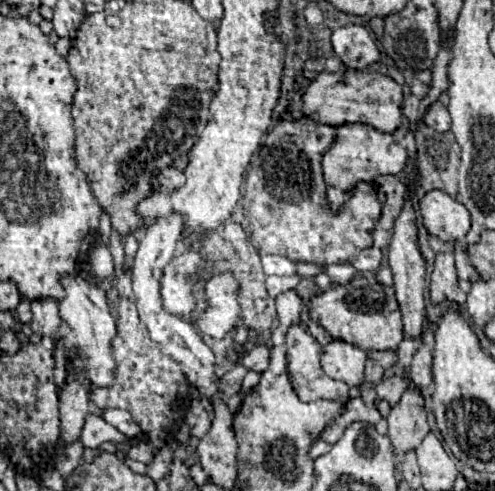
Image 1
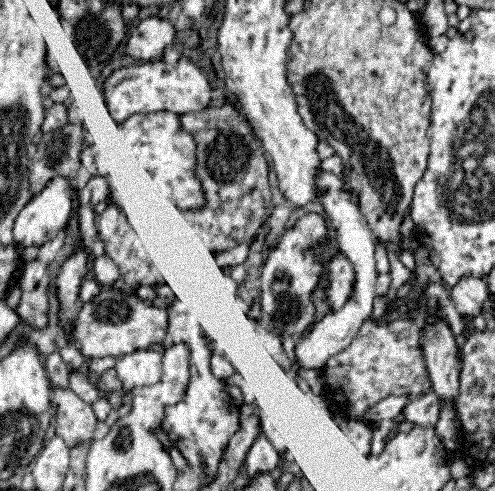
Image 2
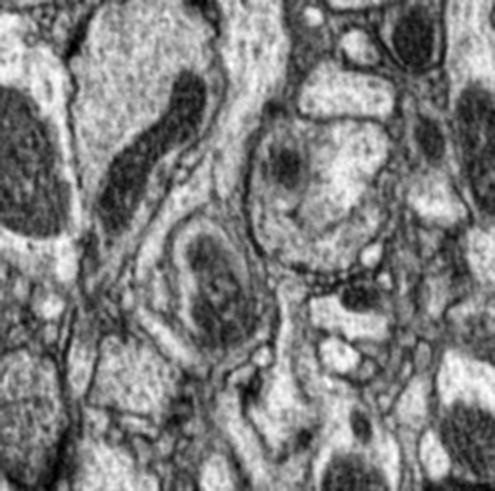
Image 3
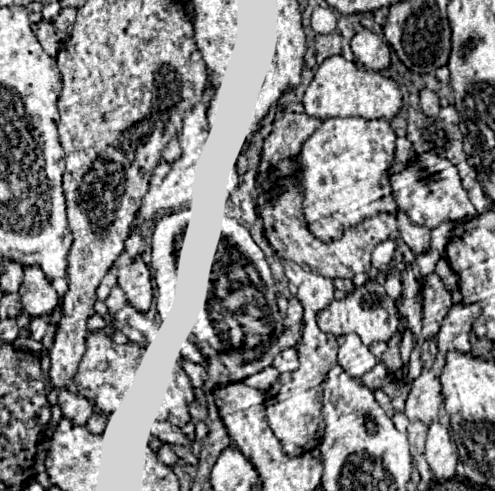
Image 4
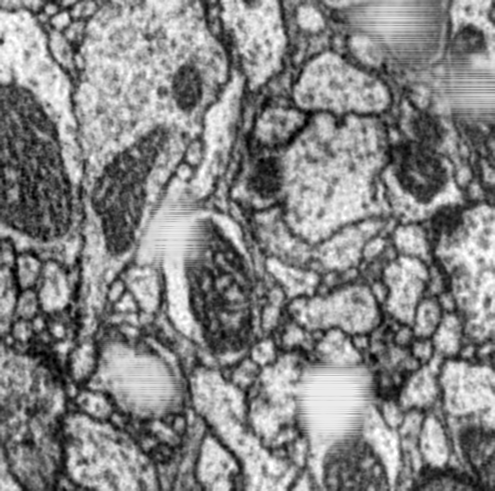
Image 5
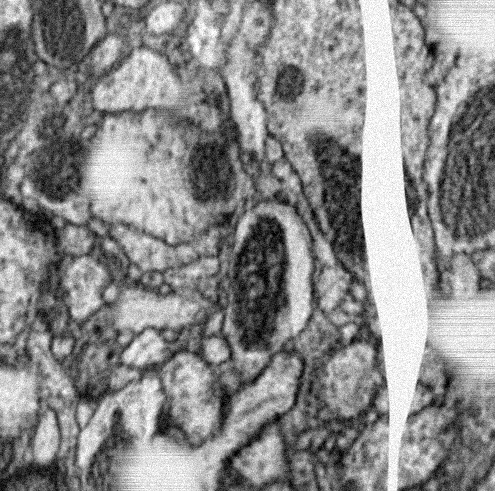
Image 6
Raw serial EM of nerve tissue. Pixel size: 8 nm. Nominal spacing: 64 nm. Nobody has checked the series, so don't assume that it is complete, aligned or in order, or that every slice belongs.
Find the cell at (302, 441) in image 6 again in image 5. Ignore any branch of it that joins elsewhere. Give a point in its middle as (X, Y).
(164, 433)

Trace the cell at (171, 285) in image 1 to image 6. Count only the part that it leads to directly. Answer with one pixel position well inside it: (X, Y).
(333, 285)

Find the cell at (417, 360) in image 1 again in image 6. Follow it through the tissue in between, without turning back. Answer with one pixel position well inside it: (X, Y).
(62, 344)

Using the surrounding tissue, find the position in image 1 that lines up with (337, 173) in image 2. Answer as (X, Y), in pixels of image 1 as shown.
(174, 184)

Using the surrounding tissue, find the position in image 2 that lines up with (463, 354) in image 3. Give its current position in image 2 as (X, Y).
(15, 364)

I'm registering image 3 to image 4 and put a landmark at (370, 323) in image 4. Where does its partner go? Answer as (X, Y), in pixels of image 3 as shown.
(354, 319)

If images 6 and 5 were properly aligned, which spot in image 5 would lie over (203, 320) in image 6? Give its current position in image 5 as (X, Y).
(282, 320)

